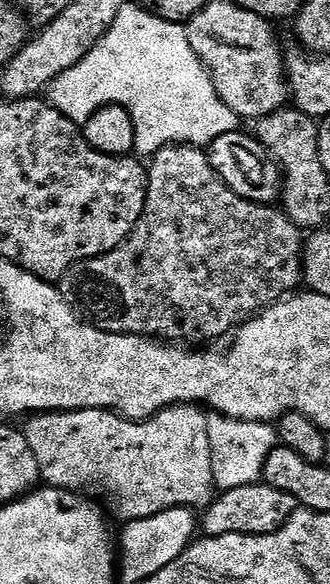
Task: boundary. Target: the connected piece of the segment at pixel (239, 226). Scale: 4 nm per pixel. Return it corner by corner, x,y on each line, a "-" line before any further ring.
170,144
167,148
160,149
148,160
148,194
144,202
144,214
140,214
140,222
128,234
128,238
116,250
105,252
91,260
82,260
74,264
57,281
56,287
87,324
93,324
102,332
115,332
125,336
148,336
159,342
185,342
190,346
202,346
207,342
218,342
229,337
234,329
245,324
247,320
258,315
264,308
277,304
287,294
293,293
297,284
303,283
302,279
302,245
303,233
288,219
286,213
274,206
253,204
251,200
240,198
235,192
218,177
216,170
212,170
210,157
201,147
188,144

